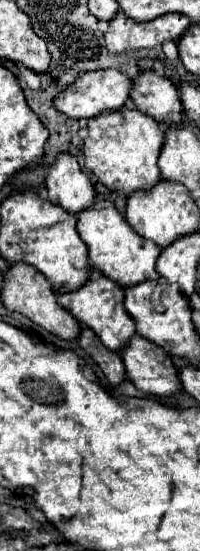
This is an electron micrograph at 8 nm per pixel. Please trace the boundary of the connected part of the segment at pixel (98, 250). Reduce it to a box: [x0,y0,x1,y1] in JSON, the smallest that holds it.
[77,200,161,288]

